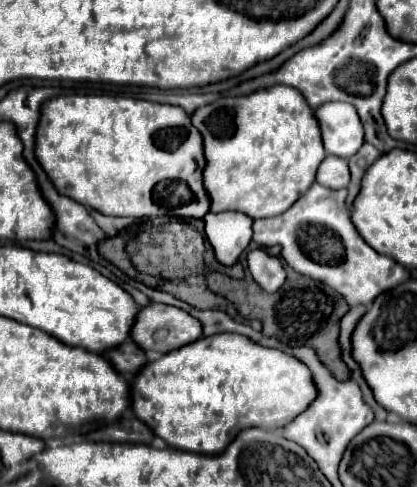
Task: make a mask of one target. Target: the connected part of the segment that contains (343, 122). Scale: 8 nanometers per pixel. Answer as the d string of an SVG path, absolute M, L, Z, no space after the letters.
M325 103L315 109L323 145L329 155L351 157L363 145L363 125L349 103Z

